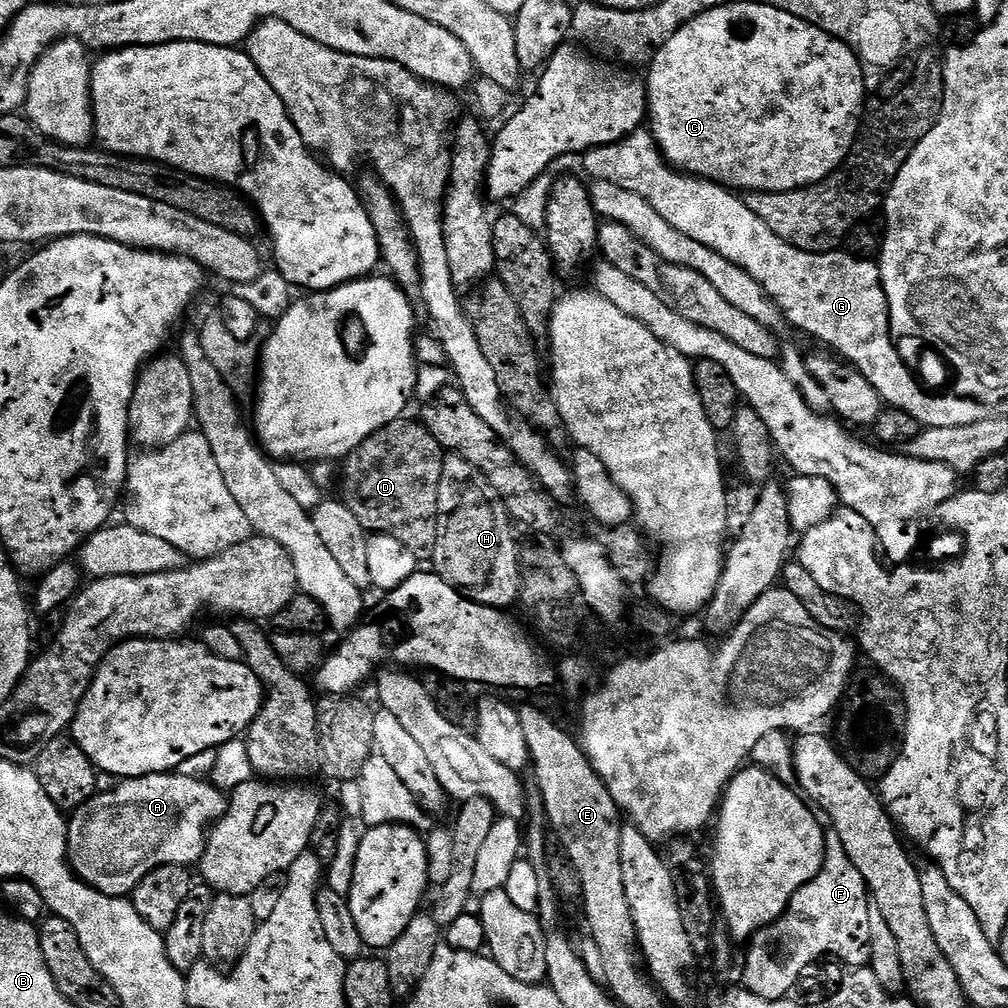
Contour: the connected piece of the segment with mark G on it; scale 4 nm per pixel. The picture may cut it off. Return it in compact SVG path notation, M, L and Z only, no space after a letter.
M637 130L619 140L617 144L589 148L583 153L582 160L592 180L614 182L614 186L622 186L622 190L634 190L634 194L638 194L638 198L646 198L646 202L650 202L650 206L654 206L654 210L658 210L658 214L662 214L662 218L666 218L666 222L670 222L674 230L682 230L682 234L694 238L694 242L710 246L718 254L746 270L775 301L787 323L789 321L800 331L830 346L831 351L838 353L847 363L851 363L863 374L866 382L870 382L870 386L878 390L881 401L887 407L906 410L906 414L917 420L921 429L970 426L973 422L988 419L989 405L972 404L964 400L928 400L928 396L923 396L920 388L916 388L916 384L908 380L912 368L904 365L904 360L896 349L897 341L889 322L889 300L881 284L879 265L875 261L862 260L844 250L824 253L798 251L747 208L735 191L725 188L723 184L701 180L699 176L689 176L688 173L673 168L660 153L651 131Z

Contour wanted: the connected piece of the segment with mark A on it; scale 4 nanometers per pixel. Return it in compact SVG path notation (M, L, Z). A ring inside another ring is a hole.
M159 772L153 776L133 776L109 792L97 791L85 804L67 817L68 863L82 883L97 888L107 896L127 897L146 878L148 872L167 864L199 865L208 833L226 807L225 793L213 788L207 779Z

